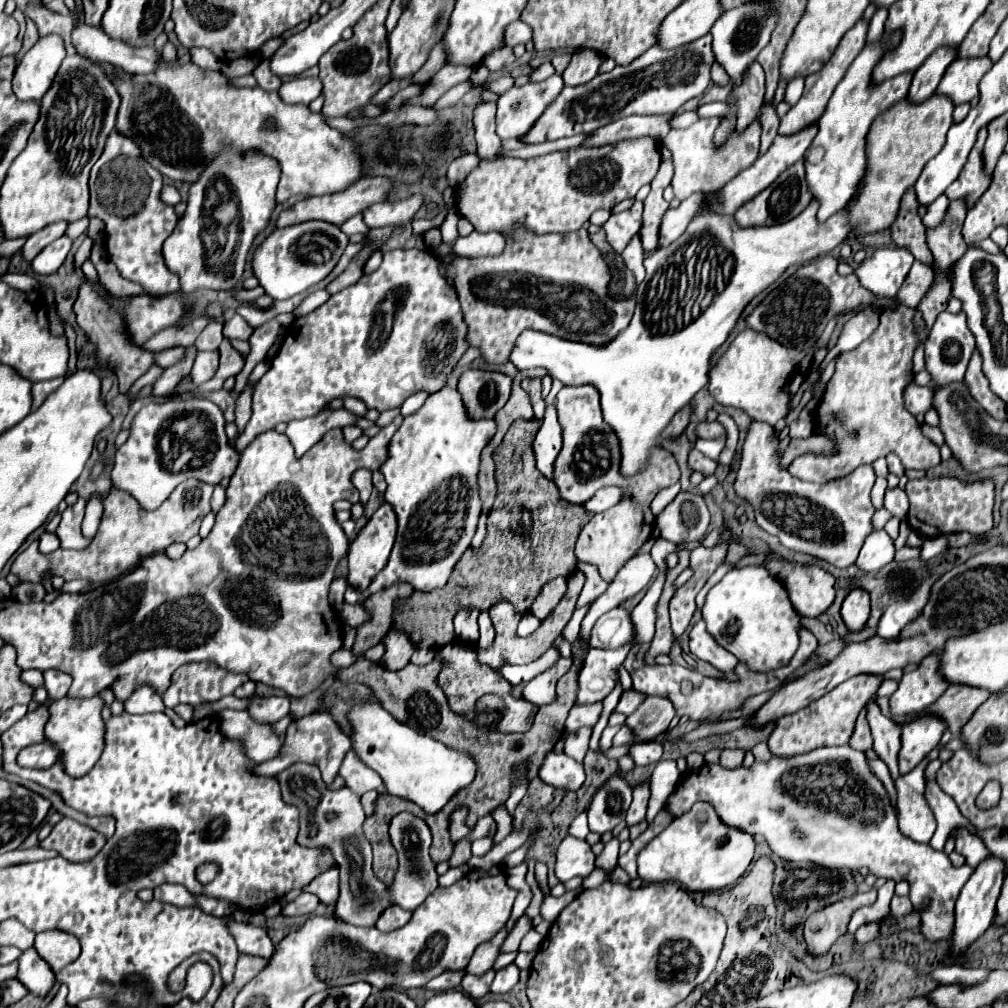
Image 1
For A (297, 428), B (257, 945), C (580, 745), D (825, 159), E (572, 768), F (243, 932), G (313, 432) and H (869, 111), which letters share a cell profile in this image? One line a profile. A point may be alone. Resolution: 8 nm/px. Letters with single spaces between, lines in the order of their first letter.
A G
B F
C
D H
E

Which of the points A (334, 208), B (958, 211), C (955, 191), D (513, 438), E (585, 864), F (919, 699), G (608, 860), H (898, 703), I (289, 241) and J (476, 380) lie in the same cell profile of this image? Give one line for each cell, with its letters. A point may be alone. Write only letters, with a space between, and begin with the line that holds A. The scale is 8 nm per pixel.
A
B
C
D
E
F H
G
I
J

